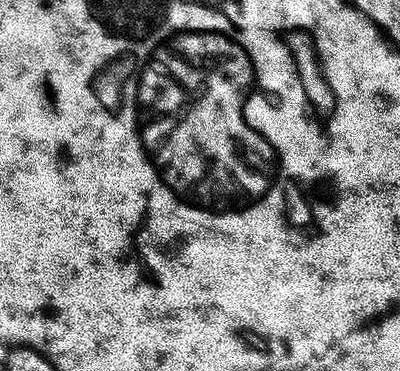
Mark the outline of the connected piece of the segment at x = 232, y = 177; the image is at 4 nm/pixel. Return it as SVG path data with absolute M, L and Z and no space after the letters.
M181 31L180 34L173 35L171 39L157 47L152 52L151 59L140 68L140 81L136 88L138 111L142 116L140 140L144 143L144 150L147 151L149 159L156 164L161 177L167 181L168 188L175 191L181 199L189 200L197 207L207 207L213 211L234 211L247 207L249 203L255 203L272 186L274 176L278 171L276 150L269 145L266 137L259 135L244 119L246 92L249 90L247 87L253 86L253 83L252 58L248 56L248 52L242 45L238 45L229 36L222 35L218 31Z

